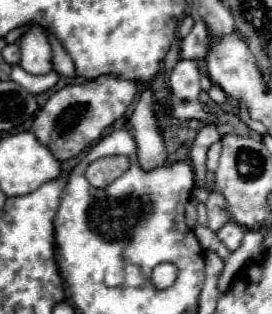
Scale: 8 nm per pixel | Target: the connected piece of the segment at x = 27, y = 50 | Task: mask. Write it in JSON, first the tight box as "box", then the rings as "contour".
{"box":[20,25,52,75],"contour":[[[32,25],[30,31],[26,31],[20,37],[20,49],[22,49],[22,59],[20,67],[32,75],[46,75],[52,69],[52,47],[42,33],[38,25]]]}

